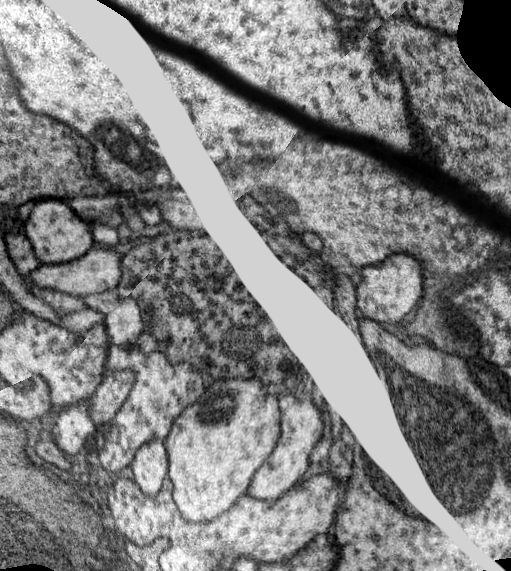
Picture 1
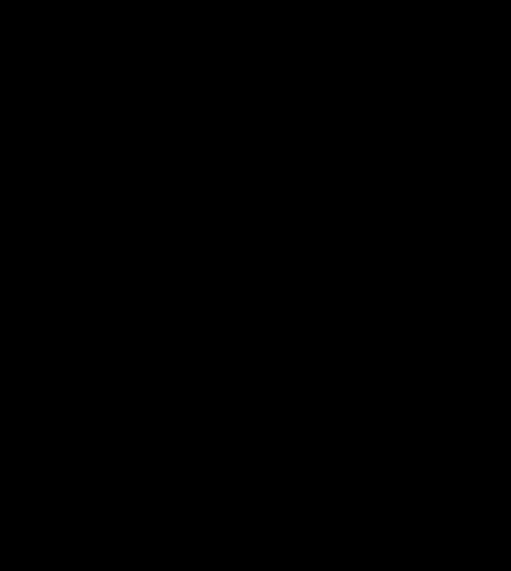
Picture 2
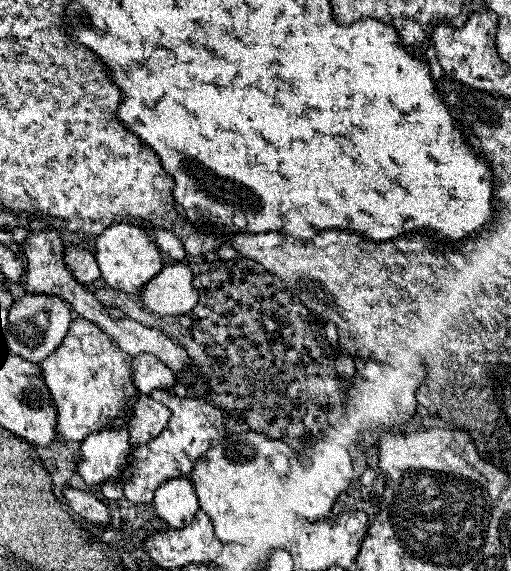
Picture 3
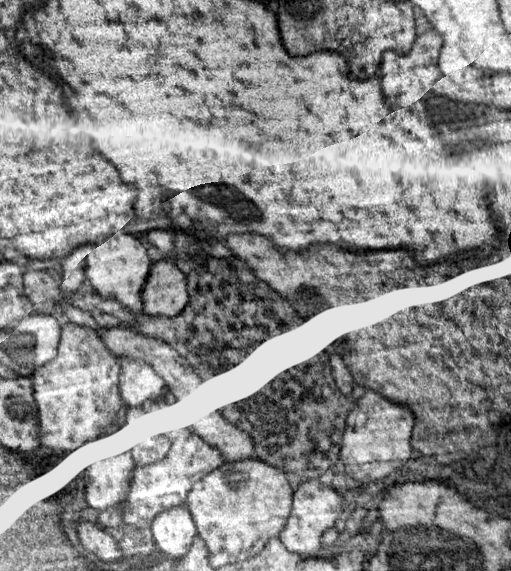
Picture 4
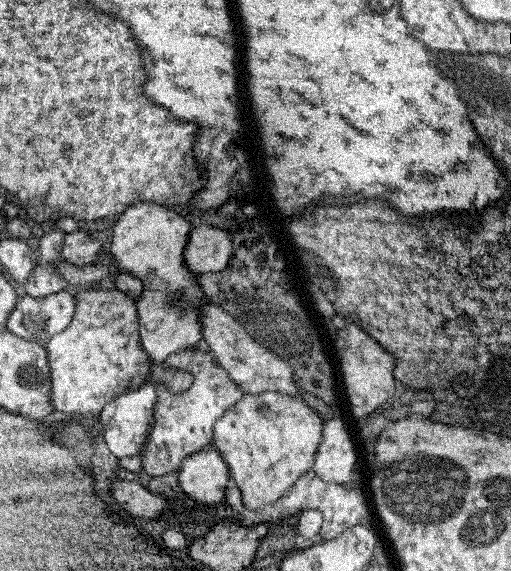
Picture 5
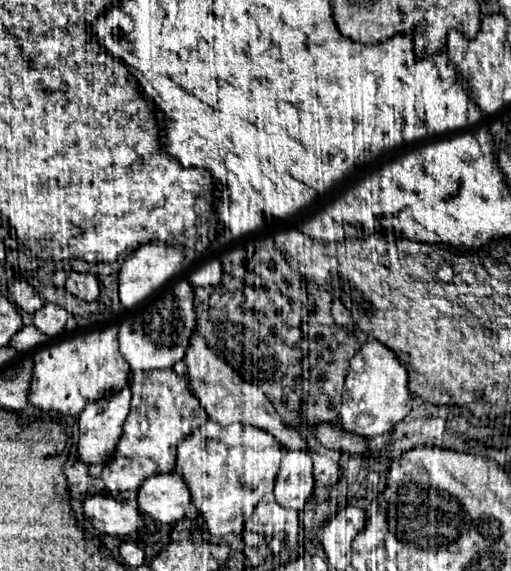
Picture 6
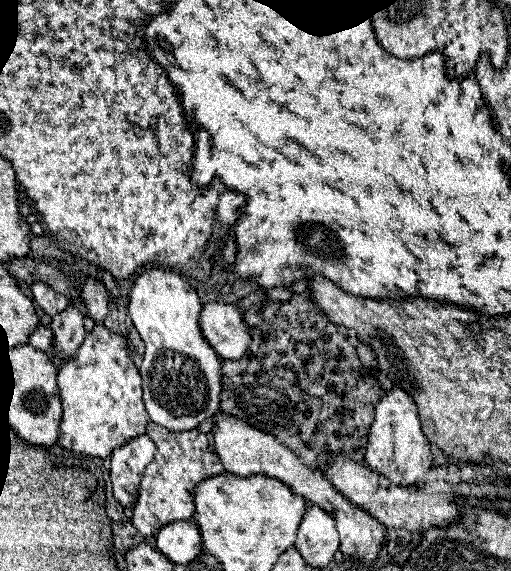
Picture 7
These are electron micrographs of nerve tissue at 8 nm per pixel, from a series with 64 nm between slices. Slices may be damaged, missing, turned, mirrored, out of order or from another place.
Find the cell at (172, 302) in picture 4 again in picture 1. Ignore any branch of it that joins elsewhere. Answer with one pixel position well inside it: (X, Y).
(99, 271)

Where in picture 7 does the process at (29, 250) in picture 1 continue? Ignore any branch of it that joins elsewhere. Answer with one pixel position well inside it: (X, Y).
(96, 296)

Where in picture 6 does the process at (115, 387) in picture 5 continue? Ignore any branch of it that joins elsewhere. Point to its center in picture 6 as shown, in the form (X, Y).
(78, 360)

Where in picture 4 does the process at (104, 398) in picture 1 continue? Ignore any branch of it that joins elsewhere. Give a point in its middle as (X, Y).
(149, 447)

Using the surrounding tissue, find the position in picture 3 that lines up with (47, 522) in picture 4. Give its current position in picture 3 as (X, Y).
(47, 493)

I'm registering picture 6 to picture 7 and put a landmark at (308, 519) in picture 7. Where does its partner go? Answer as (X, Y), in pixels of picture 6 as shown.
(282, 465)

